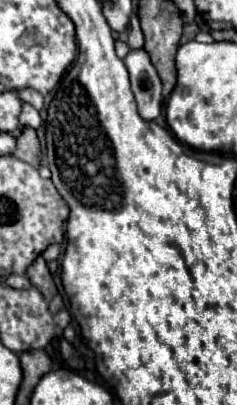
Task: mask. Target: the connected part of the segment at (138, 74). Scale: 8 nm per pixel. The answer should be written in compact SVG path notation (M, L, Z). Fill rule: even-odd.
M135 50L125 58L125 66L131 80L131 92L137 102L139 116L147 122L161 116L161 80L153 68L147 52Z

